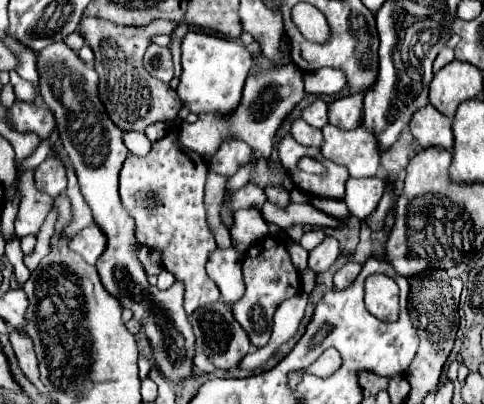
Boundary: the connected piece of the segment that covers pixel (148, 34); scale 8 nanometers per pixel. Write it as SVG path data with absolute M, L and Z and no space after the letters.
M84 16L80 20L80 34L94 52L94 68L98 72L98 96L104 104L110 120L122 132L144 132L150 124L156 122L174 122L180 110L180 98L166 82L152 78L142 68L142 56L150 46L152 36L172 34L178 28L178 22L172 20L154 20L148 26L118 26L110 20Z

